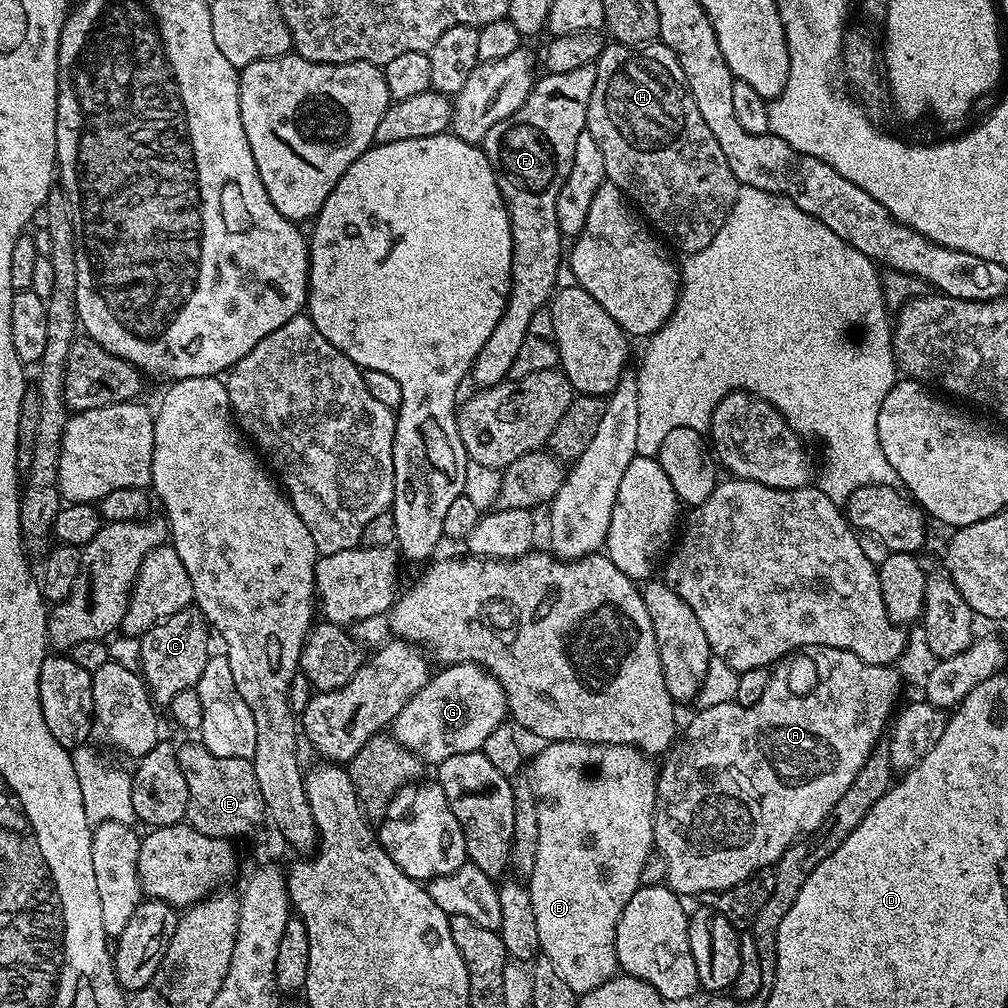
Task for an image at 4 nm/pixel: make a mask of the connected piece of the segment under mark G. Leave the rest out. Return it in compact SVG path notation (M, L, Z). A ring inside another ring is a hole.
M450 664L439 669L441 672L429 675L426 686L402 706L398 718L394 718L390 725L390 735L406 750L410 750L419 760L435 766L446 758L454 758L454 754L470 754L481 751L486 737L505 723L509 715L506 694L502 686L484 668L476 664Z

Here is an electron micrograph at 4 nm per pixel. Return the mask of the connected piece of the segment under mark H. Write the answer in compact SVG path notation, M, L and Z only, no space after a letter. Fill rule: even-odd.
M612 42L601 52L595 65L596 81L594 82L594 94L590 94L586 131L594 138L594 142L598 142L598 150L602 150L602 162L604 163L604 175L607 183L618 186L625 197L639 209L643 219L669 245L672 243L678 251L684 252L683 254L691 254L710 246L710 238L714 238L714 234L718 234L722 222L726 222L742 185L734 178L734 170L730 170L730 166L726 162L726 154L722 154L722 146L718 146L718 138L714 138L710 126L706 126L706 121L702 119L702 114L698 110L698 102L694 102L694 94L690 94L686 74L682 74L682 66L678 66L675 54L666 45L659 42L636 47Z

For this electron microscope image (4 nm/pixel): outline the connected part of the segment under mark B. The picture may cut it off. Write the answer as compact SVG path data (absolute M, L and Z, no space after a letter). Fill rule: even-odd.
M554 740L543 745L544 749L536 756L532 764L530 783L536 795L538 810L538 862L534 862L534 870L527 877L528 892L534 902L534 919L538 922L538 942L543 956L554 962L554 970L566 981L566 986L578 994L593 992L598 986L617 975L616 963L616 927L618 918L622 918L622 910L626 910L626 902L641 888L642 866L646 866L646 858L654 851L652 843L652 827L654 826L654 810L656 809L656 777L657 765L652 765L647 755L631 744L587 744L577 740Z

